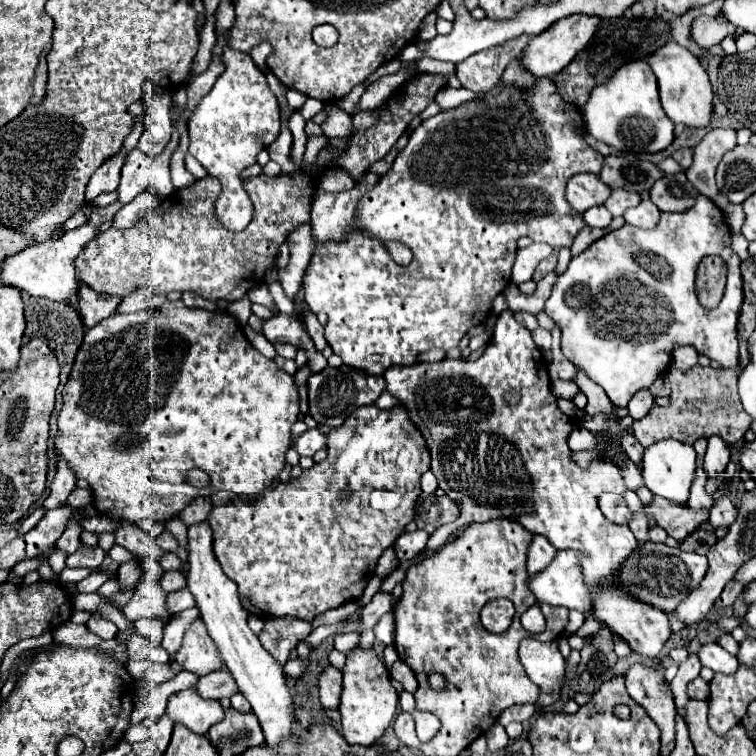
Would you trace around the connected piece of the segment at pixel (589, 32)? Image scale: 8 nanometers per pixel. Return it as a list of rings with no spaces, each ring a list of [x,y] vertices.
[[[565,17],[565,21],[555,21],[553,27],[545,29],[543,33],[539,33],[531,39],[531,43],[527,45],[527,49],[521,55],[523,65],[535,77],[559,73],[589,43],[589,37],[593,37],[593,33],[597,31],[597,25],[599,25],[597,17]]]

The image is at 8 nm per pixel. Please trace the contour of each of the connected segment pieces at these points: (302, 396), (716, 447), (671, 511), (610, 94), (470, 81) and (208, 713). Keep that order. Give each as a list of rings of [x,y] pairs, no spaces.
[[[307,365],[293,375],[295,385],[297,385],[297,389],[299,389],[299,409],[301,409],[303,415],[307,413],[307,379],[309,379],[309,375],[311,375],[311,371],[309,371]]]
[[[709,437],[709,447],[703,457],[703,469],[709,479],[721,481],[721,485],[713,493],[713,501],[717,501],[717,497],[721,497],[721,495],[729,493],[731,481],[725,477],[727,463],[729,463],[729,445],[721,437]]]
[[[655,497],[649,507],[645,507],[647,515],[657,521],[659,527],[663,527],[669,537],[683,541],[693,529],[697,529],[703,521],[709,519],[707,511],[691,511],[681,505],[673,505],[667,499]]]
[[[643,59],[623,65],[607,83],[597,85],[583,107],[583,119],[589,133],[593,129],[595,139],[615,147],[617,151],[657,153],[673,141],[673,123],[659,103],[655,73]]]
[[[521,35],[515,37],[513,41],[507,41],[505,45],[497,45],[467,57],[457,65],[457,79],[465,89],[483,95],[499,83],[507,63],[519,57],[525,45],[527,45],[527,35]]]
[[[193,689],[173,693],[167,703],[167,713],[173,723],[183,723],[193,733],[207,733],[211,725],[225,717],[225,711],[219,701],[203,699]]]

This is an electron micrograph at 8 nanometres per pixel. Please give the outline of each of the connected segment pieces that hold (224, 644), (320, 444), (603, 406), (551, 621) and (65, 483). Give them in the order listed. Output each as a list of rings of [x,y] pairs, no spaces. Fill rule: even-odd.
[[[197,523],[189,527],[189,559],[187,559],[187,587],[193,593],[199,617],[205,623],[209,635],[213,637],[221,659],[225,661],[225,667],[233,673],[239,691],[247,697],[247,701],[253,707],[253,713],[259,717],[265,741],[269,747],[275,747],[283,737],[291,735],[291,723],[295,719],[293,715],[293,701],[291,691],[287,685],[287,677],[283,673],[283,667],[261,647],[257,635],[247,627],[247,611],[243,609],[237,585],[225,577],[215,555],[213,555],[213,537],[209,523]]]
[[[315,427],[315,429],[307,429],[301,437],[297,437],[295,441],[295,451],[303,457],[313,457],[319,449],[325,449],[327,445],[327,429],[323,427]]]
[[[577,371],[577,385],[589,399],[589,403],[585,407],[587,415],[597,415],[597,413],[615,415],[615,405],[609,401],[605,391],[597,383],[593,383],[589,377],[585,377],[583,371]]]
[[[539,603],[545,619],[547,619],[547,627],[543,633],[539,635],[533,635],[537,641],[553,641],[561,635],[565,623],[567,623],[567,615],[569,611],[565,607],[553,607],[553,605],[545,605],[545,603]]]
[[[59,461],[57,465],[57,473],[53,477],[53,483],[51,483],[51,493],[49,497],[43,501],[43,505],[47,509],[59,509],[63,505],[67,505],[67,497],[69,493],[75,489],[75,475],[73,471],[69,469],[69,465],[65,461]]]

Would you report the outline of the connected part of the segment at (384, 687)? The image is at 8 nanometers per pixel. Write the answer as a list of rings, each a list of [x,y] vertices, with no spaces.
[[[355,647],[341,669],[343,691],[339,701],[341,733],[349,745],[373,745],[392,723],[399,701],[399,694],[389,683],[389,669],[373,649]]]

